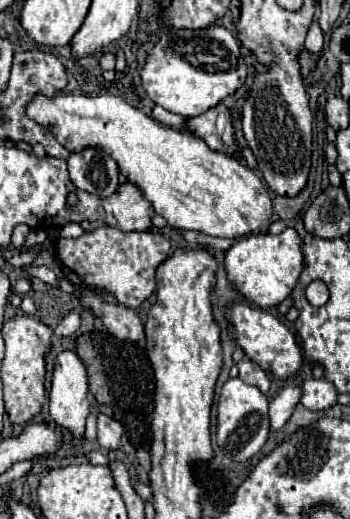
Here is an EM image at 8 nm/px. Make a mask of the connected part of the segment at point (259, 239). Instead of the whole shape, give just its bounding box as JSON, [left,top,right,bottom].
[225,228,305,308]

